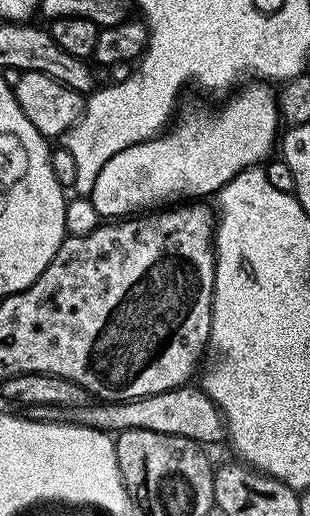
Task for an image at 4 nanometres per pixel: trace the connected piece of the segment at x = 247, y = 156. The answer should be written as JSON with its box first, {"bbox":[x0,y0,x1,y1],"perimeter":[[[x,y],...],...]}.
{"bbox":[89,82,281,218],"perimeter":[[[251,82],[243,87],[238,89],[240,92],[235,98],[227,98],[229,100],[224,108],[216,112],[205,112],[201,108],[191,108],[183,114],[181,112],[170,127],[155,139],[134,144],[113,154],[113,158],[101,166],[101,174],[97,174],[97,182],[93,182],[93,190],[89,193],[96,214],[103,216],[99,218],[127,218],[140,210],[159,210],[180,202],[207,198],[203,196],[214,197],[238,172],[262,165],[272,155],[271,147],[274,144],[276,147],[281,132],[279,102],[276,93],[270,92],[266,83]]]}

